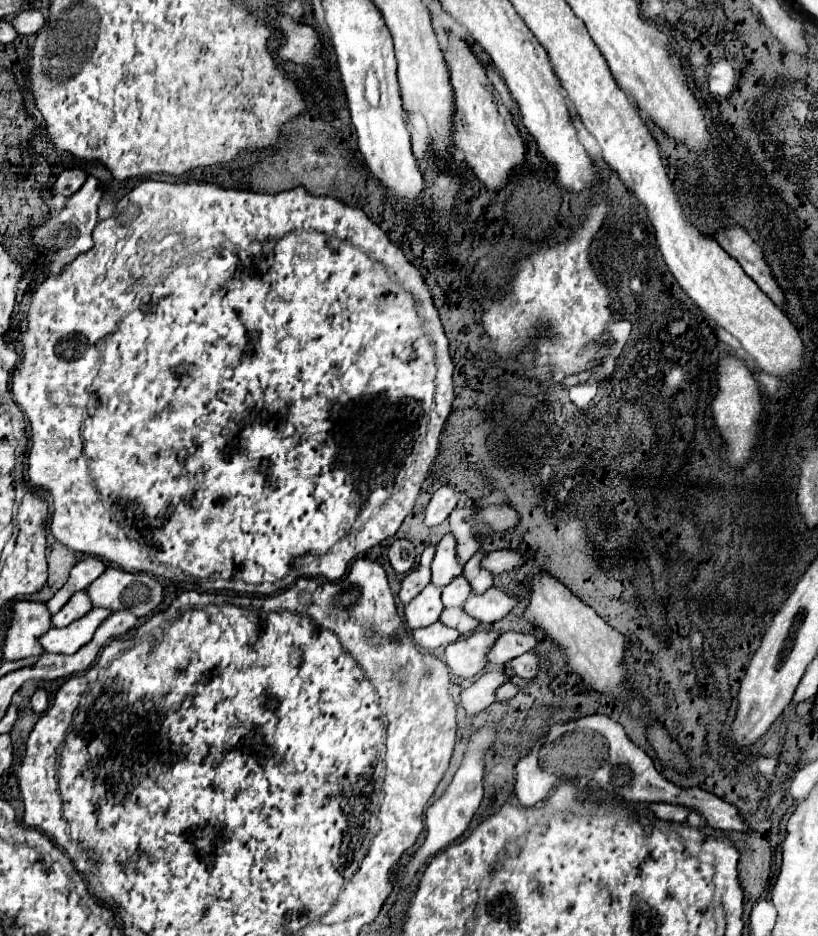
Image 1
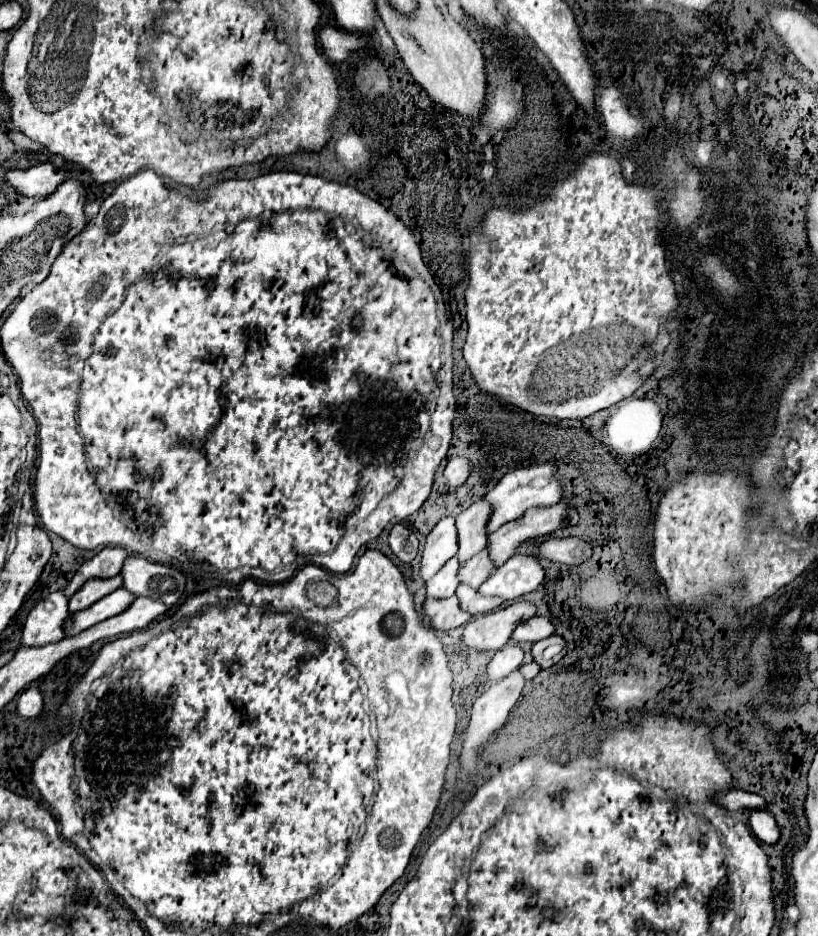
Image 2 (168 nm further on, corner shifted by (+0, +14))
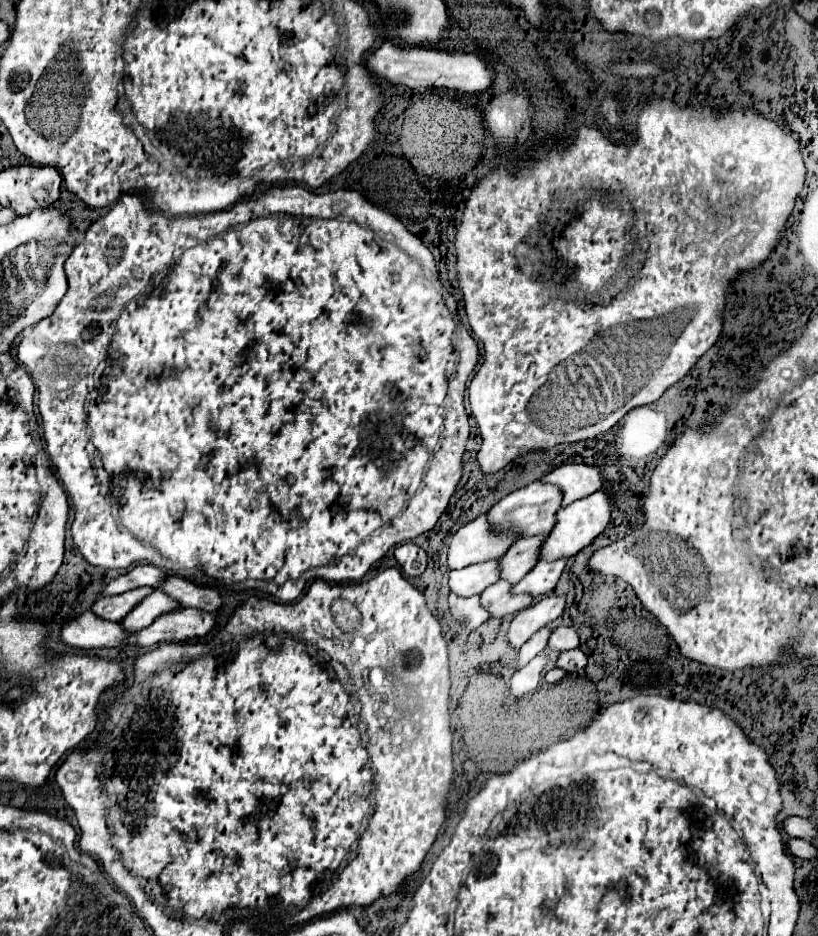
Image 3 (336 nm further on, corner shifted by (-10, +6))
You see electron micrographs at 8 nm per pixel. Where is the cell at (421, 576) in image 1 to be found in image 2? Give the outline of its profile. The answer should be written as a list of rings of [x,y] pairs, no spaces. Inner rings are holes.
[[[447,516],[437,522],[437,526],[431,530],[427,536],[427,544],[423,550],[423,560],[421,560],[421,578],[429,580],[449,558],[453,558],[459,550],[457,544],[457,528],[455,528],[455,518]]]

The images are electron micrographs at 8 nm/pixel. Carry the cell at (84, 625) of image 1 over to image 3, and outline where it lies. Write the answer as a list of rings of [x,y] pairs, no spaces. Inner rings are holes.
[[[155,590],[153,594],[149,594],[143,602],[139,602],[119,624],[129,630],[129,632],[135,632],[135,630],[141,630],[145,626],[149,626],[159,614],[165,614],[165,612],[171,612],[179,608],[179,604],[175,600],[171,600],[167,594]]]

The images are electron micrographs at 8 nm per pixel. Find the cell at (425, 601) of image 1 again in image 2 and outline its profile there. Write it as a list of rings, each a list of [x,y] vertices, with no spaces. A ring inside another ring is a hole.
[[[453,556],[431,580],[427,580],[427,598],[449,598],[459,586],[459,560]]]

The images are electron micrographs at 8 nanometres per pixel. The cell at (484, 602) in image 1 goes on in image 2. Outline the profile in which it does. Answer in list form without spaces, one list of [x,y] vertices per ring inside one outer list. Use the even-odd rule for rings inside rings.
[[[519,554],[507,560],[495,570],[495,574],[479,588],[485,596],[501,596],[505,600],[517,600],[533,592],[545,578],[545,570],[537,556]]]

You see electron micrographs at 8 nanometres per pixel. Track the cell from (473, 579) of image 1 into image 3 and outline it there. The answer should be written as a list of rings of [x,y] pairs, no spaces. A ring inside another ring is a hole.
[[[599,490],[599,492],[595,492],[595,494],[591,494],[583,500],[577,500],[573,504],[569,504],[567,508],[557,510],[555,526],[539,548],[539,560],[549,560],[551,562],[551,560],[557,560],[557,558],[575,556],[579,550],[589,546],[593,542],[593,538],[597,538],[605,530],[609,518],[611,518],[611,500],[609,500],[605,490]]]

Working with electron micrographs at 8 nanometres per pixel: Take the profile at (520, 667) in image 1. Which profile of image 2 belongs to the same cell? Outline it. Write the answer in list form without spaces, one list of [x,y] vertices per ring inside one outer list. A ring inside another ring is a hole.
[[[553,634],[551,638],[545,638],[545,640],[539,640],[537,644],[533,644],[531,654],[533,654],[533,660],[541,668],[551,668],[567,654],[567,642],[561,636]]]

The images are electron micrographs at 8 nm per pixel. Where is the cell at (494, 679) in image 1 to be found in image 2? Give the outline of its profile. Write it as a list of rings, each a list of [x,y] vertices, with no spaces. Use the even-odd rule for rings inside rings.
[[[507,644],[493,656],[491,664],[487,666],[487,676],[489,680],[501,680],[509,676],[513,670],[517,670],[521,662],[523,662],[523,648],[519,648],[517,644]]]

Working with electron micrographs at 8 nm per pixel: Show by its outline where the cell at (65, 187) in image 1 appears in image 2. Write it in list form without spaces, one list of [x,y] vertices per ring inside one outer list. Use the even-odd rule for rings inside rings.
[[[35,164],[25,170],[11,168],[3,174],[7,186],[11,186],[17,194],[27,198],[43,198],[49,196],[69,174],[65,170],[55,168],[53,164]]]

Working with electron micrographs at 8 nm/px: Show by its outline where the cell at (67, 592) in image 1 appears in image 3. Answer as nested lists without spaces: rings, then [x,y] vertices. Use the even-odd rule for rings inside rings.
[[[139,564],[129,568],[125,574],[117,576],[111,580],[103,590],[101,596],[111,596],[111,594],[121,594],[139,586],[157,586],[167,574],[161,568],[155,568],[151,564]]]

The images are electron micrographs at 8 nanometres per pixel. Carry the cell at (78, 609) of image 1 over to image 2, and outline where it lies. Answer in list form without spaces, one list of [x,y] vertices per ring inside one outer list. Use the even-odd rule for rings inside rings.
[[[121,576],[107,578],[107,580],[85,582],[85,586],[75,596],[71,596],[71,600],[69,600],[69,612],[79,612],[79,610],[85,610],[87,606],[93,606],[97,600],[101,600],[103,596],[111,594],[113,590],[117,590],[121,586],[123,586]]]

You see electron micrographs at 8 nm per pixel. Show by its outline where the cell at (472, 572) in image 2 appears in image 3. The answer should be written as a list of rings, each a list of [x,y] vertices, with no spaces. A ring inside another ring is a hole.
[[[545,536],[535,538],[521,538],[499,558],[499,578],[513,584],[519,582],[529,570],[531,564],[537,562],[537,550],[539,542],[543,542]]]

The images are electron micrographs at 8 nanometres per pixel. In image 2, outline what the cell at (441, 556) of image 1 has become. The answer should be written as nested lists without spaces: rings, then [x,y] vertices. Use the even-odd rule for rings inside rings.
[[[479,500],[471,504],[465,512],[461,512],[455,522],[457,522],[457,532],[459,532],[459,552],[457,558],[459,562],[467,562],[473,554],[481,552],[487,546],[487,520],[491,516],[491,508],[485,500]]]

